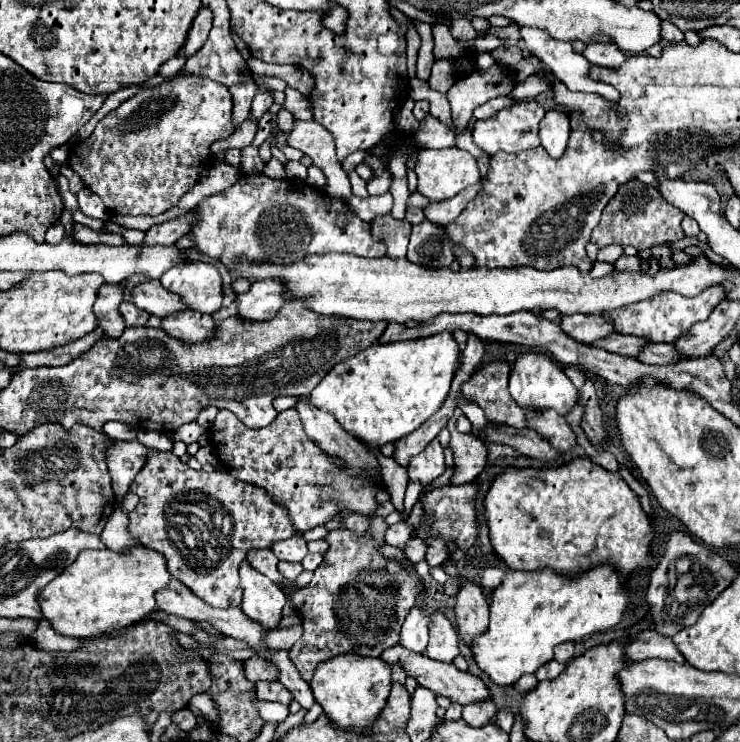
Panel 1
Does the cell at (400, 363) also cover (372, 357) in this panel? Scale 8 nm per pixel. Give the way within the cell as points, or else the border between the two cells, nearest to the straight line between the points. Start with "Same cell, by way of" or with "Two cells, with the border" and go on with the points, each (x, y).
Same cell, by way of (392, 361)

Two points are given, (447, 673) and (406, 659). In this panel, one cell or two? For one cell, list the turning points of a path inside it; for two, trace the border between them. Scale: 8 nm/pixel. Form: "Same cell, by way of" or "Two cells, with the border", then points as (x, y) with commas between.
Same cell, by way of (426, 666)

